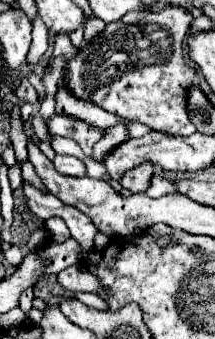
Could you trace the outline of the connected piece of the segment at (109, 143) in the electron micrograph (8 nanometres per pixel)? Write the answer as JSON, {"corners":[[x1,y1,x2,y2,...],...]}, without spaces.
{"corners":[[115,124,115,126,107,128,103,132,103,138,93,146,93,160,103,162,105,160,105,154,109,154,109,150,117,148,125,140,129,140,127,124]]}

